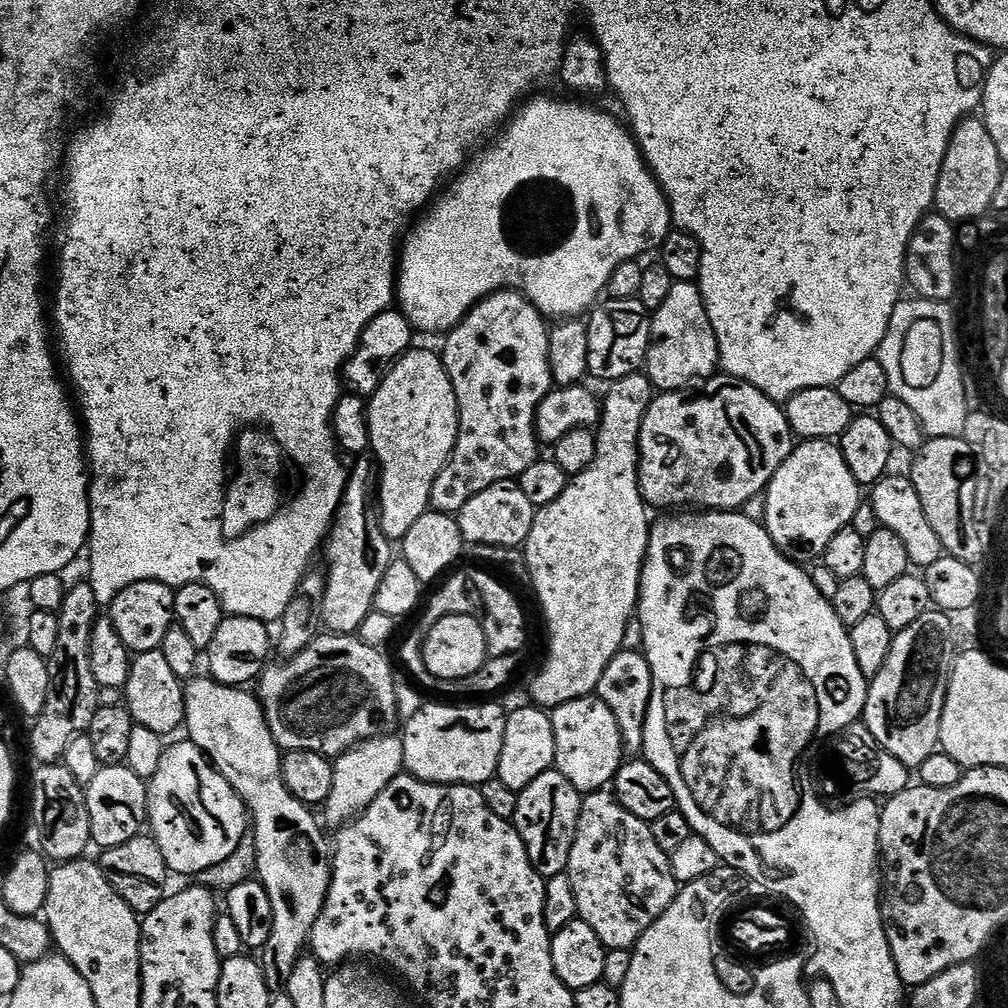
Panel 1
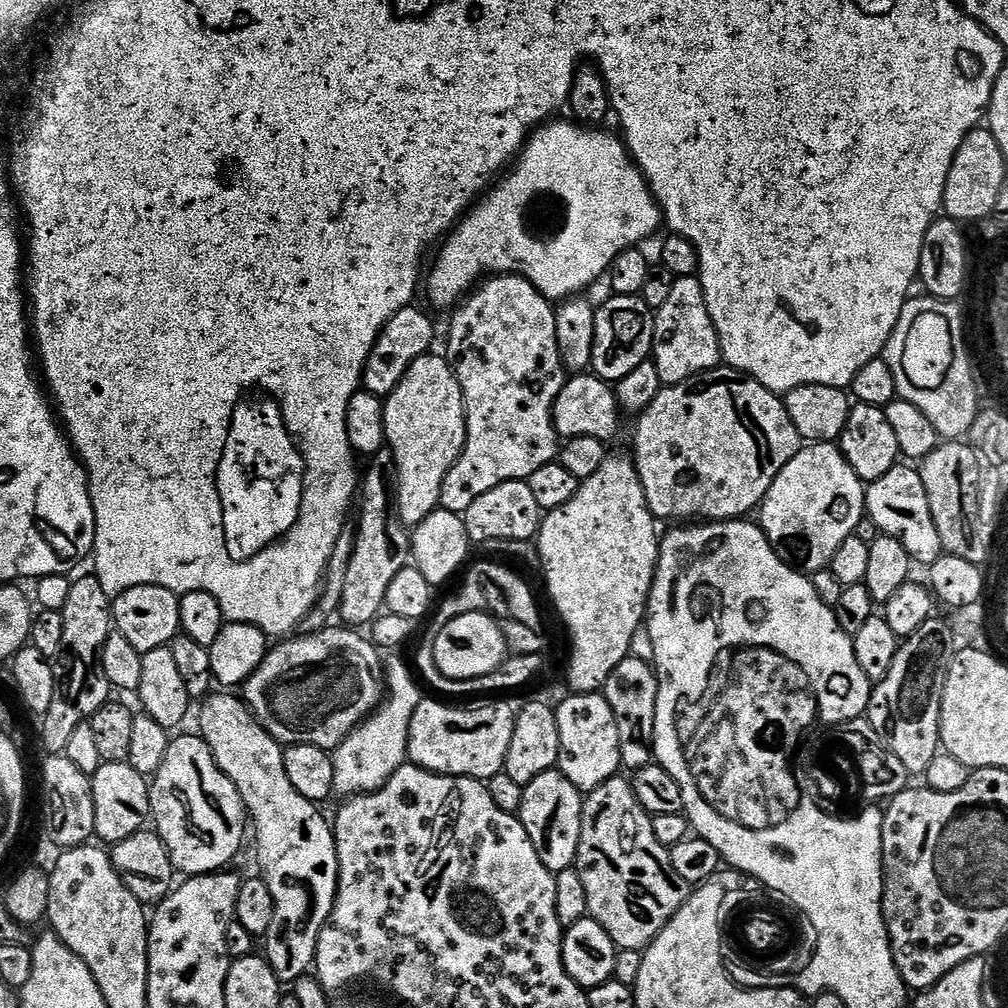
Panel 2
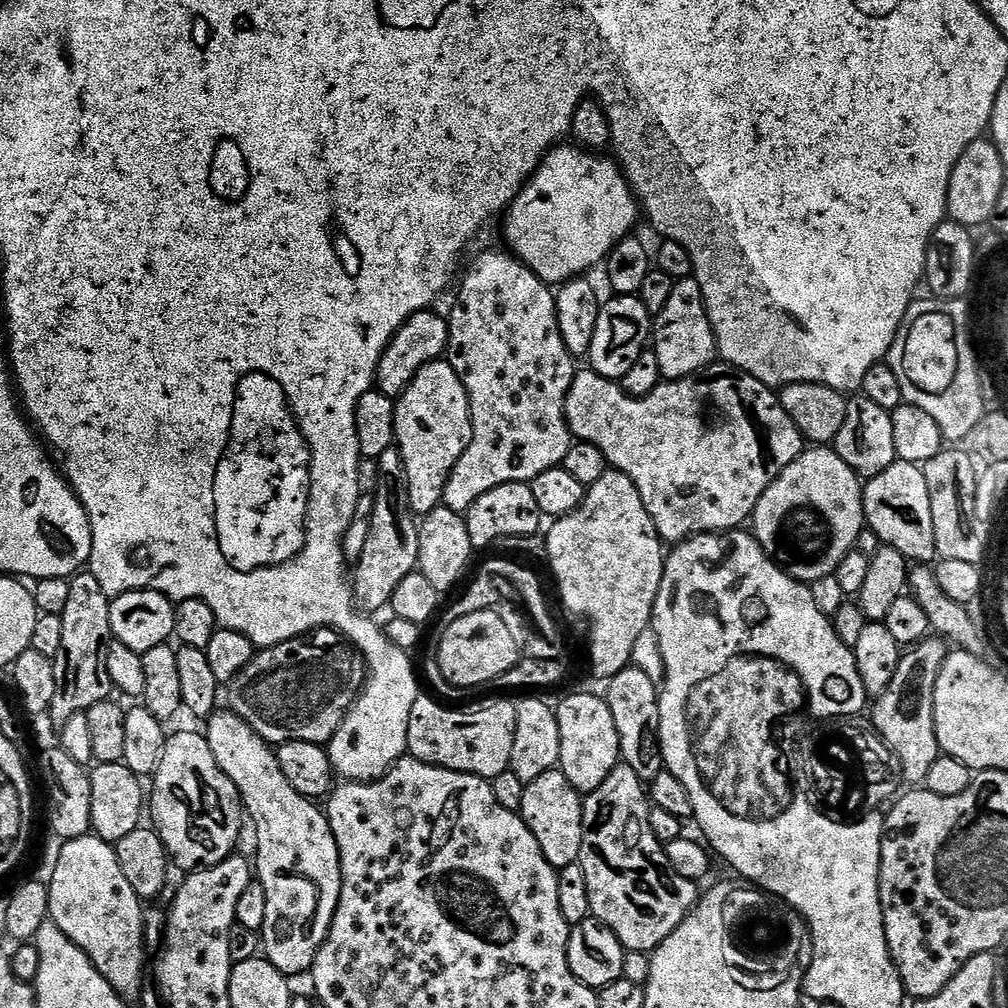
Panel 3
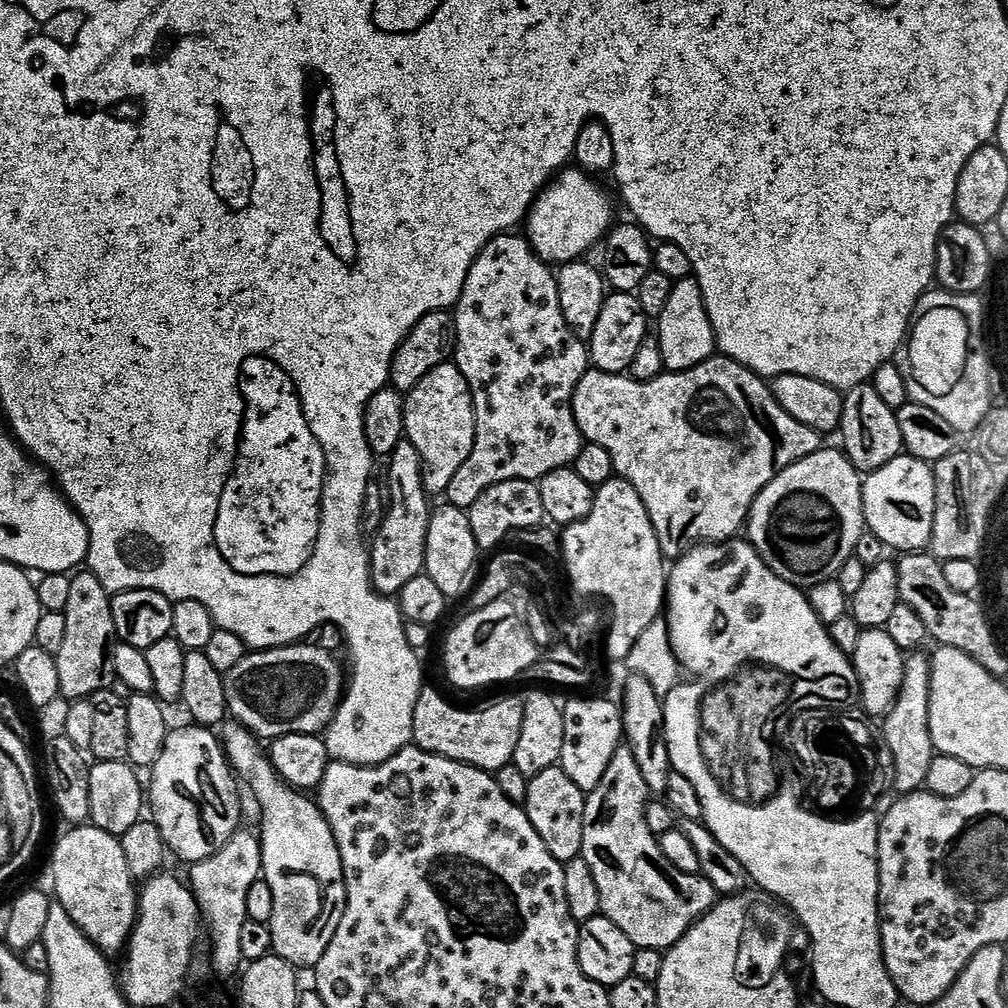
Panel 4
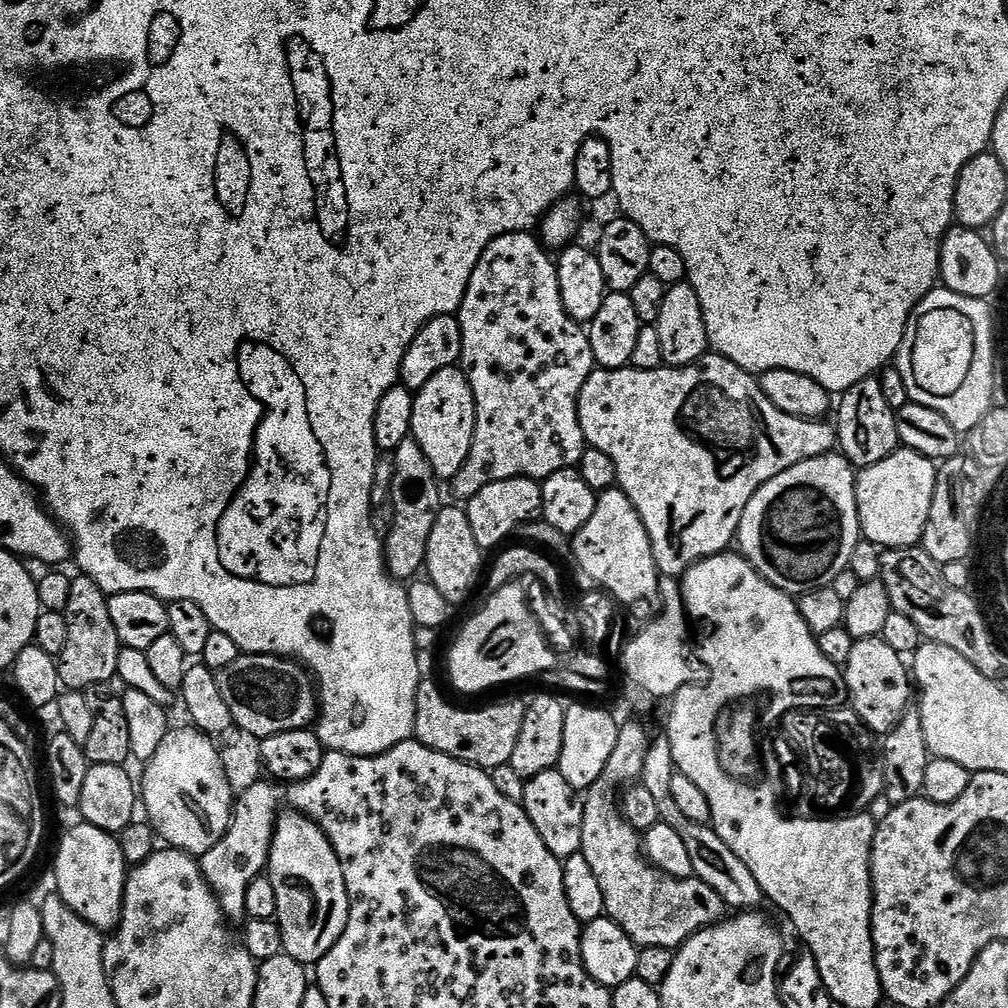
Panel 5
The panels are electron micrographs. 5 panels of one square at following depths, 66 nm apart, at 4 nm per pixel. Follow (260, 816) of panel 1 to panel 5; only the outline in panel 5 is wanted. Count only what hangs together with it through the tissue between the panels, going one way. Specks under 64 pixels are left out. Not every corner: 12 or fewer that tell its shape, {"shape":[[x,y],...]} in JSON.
{"shape":[[281,811],[266,875],[284,955],[316,965],[354,906],[334,846]]}

